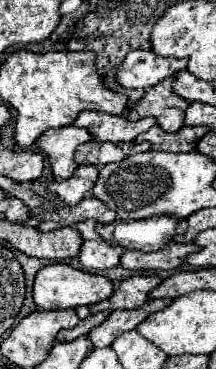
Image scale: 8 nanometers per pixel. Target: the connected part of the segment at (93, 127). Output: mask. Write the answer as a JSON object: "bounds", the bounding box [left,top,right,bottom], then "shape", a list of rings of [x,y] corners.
{"bounds":[75,111,157,143],"shape":[[[81,111],[75,125],[87,129],[97,141],[111,141],[111,143],[131,143],[137,135],[149,131],[157,121],[153,117],[145,117],[141,121],[129,121],[125,117],[113,117],[109,113],[97,111]]]}

